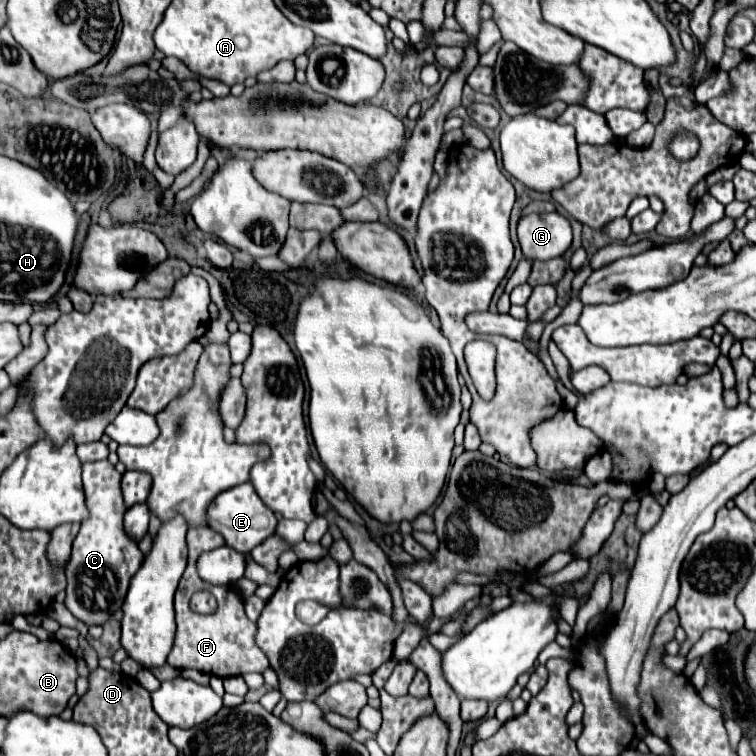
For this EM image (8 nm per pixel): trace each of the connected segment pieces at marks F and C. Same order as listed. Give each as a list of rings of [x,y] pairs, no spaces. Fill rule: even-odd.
[[[190,527],[188,529],[188,565],[180,579],[176,597],[174,597],[174,609],[176,609],[176,641],[168,655],[168,663],[176,669],[196,669],[208,675],[216,677],[234,677],[244,675],[250,671],[262,673],[268,667],[268,659],[264,653],[260,653],[260,647],[256,645],[256,623],[248,621],[244,613],[244,599],[242,593],[236,589],[236,585],[210,585],[198,577],[196,561],[200,553],[212,551],[216,547],[224,545],[224,537],[220,533],[208,529],[208,527]],[[208,589],[218,599],[218,611],[212,615],[198,615],[190,609],[190,597],[200,591]]]
[[[110,461],[84,463],[82,479],[90,517],[82,523],[74,539],[72,557],[66,567],[68,587],[64,605],[82,623],[104,625],[122,607],[130,579],[138,571],[144,555],[138,549],[138,543],[124,531],[124,513],[128,507],[124,505],[120,489],[122,475],[114,465]]]

